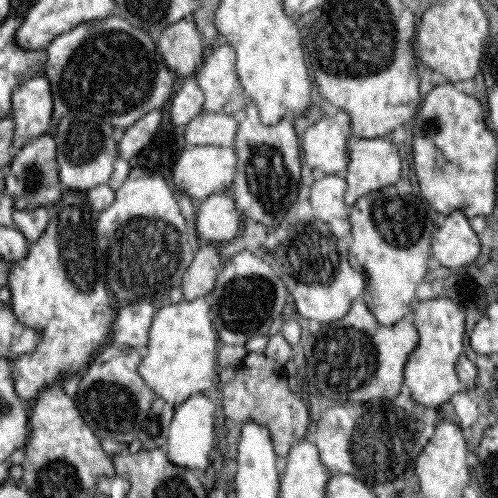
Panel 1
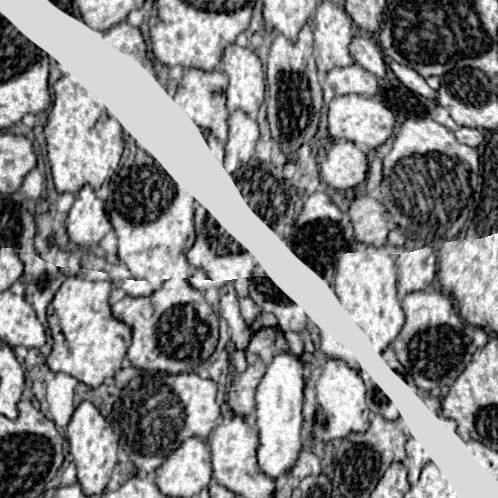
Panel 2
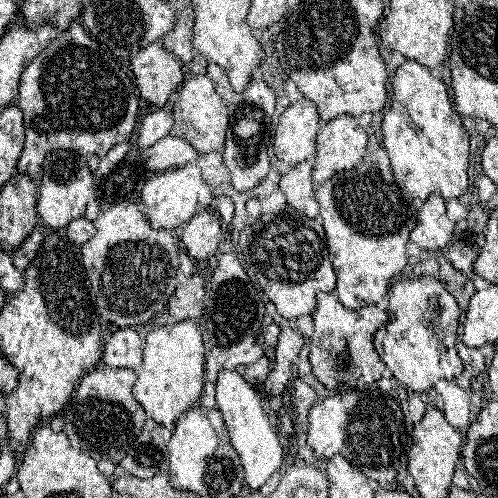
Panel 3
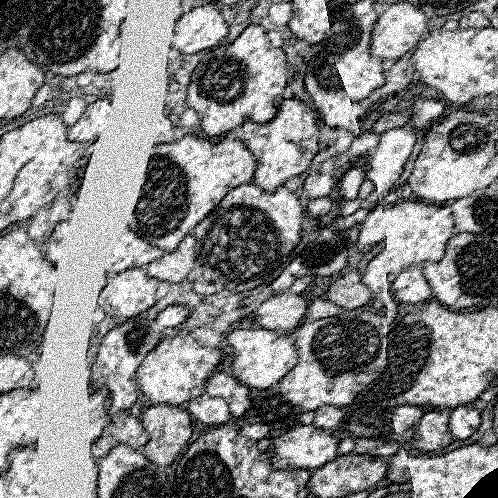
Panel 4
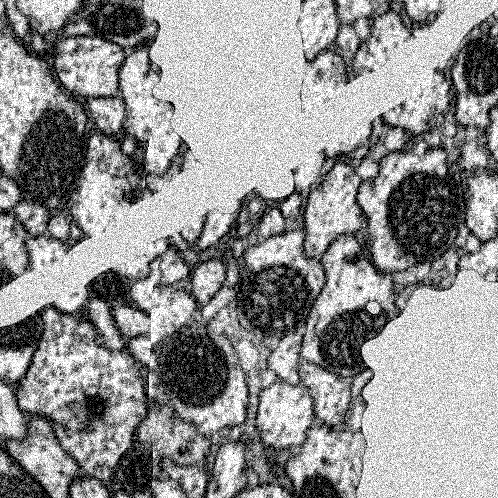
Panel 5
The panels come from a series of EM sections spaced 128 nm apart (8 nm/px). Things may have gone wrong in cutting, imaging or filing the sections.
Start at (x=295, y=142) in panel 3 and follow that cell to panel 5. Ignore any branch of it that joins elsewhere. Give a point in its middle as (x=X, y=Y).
(x=285, y=413)

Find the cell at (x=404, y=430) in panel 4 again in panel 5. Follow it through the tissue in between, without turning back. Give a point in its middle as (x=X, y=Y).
(x=7, y=194)

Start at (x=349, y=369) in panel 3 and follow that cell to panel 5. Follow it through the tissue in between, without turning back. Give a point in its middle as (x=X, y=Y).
(x=331, y=209)

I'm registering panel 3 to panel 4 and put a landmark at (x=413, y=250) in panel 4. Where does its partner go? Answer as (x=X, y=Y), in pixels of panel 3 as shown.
(x=151, y=375)

